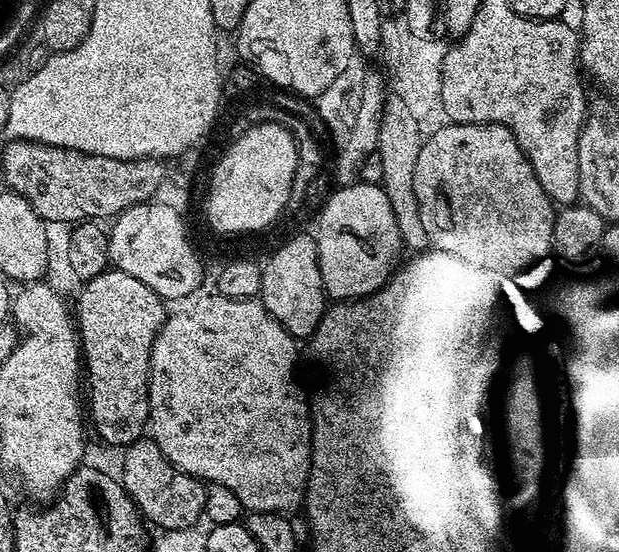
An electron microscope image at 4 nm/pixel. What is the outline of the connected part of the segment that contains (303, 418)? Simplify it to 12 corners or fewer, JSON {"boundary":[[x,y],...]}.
{"boundary":[[188,299],[151,343],[149,436],[248,513],[305,492],[296,341]]}

